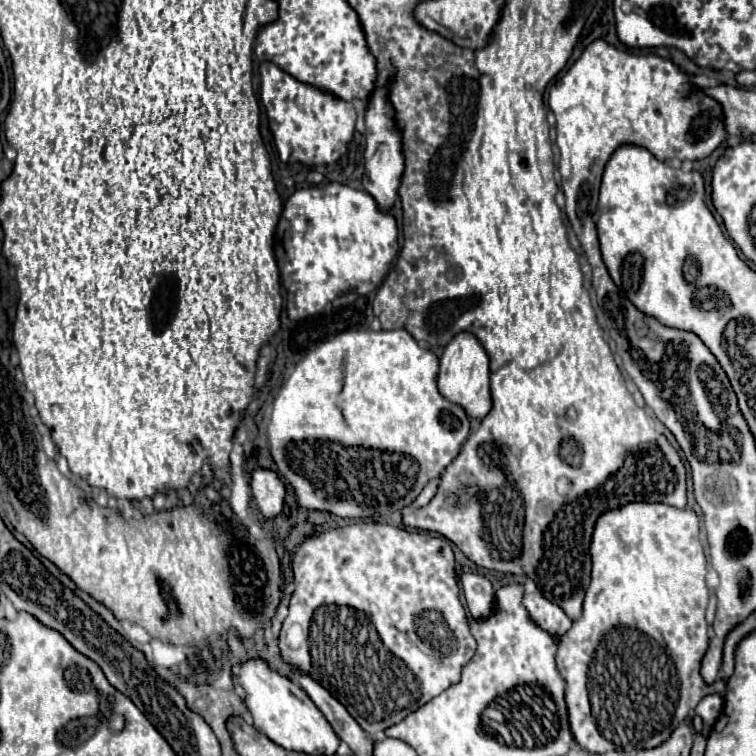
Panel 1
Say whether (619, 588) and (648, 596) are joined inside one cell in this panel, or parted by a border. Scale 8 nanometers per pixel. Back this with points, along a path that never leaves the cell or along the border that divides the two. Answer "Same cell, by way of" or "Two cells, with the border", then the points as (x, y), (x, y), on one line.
Same cell, by way of (634, 590)

